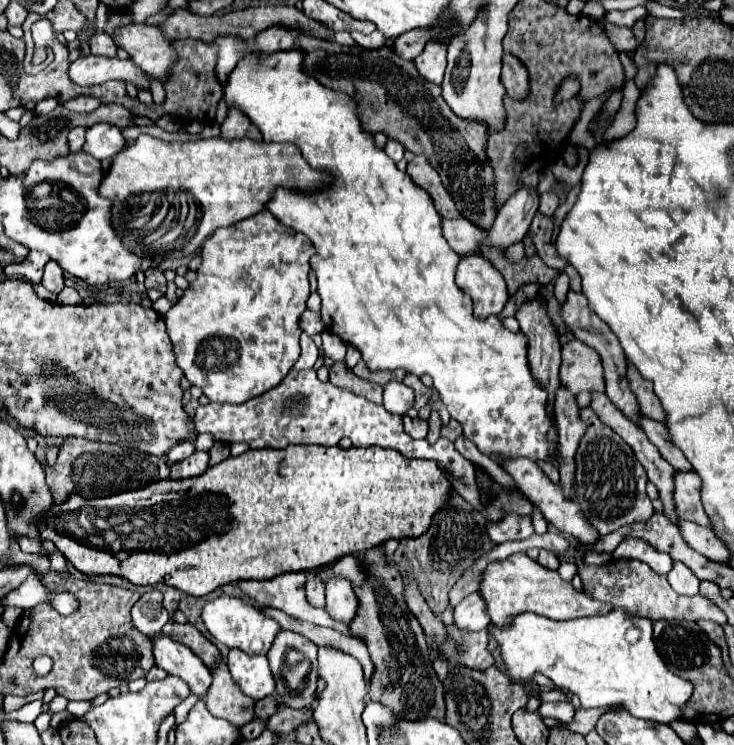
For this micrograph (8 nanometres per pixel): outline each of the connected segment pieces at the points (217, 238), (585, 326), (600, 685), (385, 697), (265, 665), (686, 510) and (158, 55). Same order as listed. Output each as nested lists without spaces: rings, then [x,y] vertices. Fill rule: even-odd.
[[[262,210],[260,214],[254,214],[252,218],[246,218],[244,222],[236,222],[236,226],[226,226],[226,228],[216,230],[216,234],[212,234],[202,244],[202,264],[198,268],[198,278],[184,290],[182,298],[164,314],[164,320],[166,320],[168,336],[170,336],[172,344],[174,344],[174,354],[176,354],[178,366],[182,368],[182,372],[190,380],[190,384],[198,386],[210,402],[242,404],[242,402],[246,402],[246,400],[250,400],[254,396],[260,396],[262,392],[274,388],[290,372],[296,358],[300,356],[298,338],[300,338],[302,330],[298,326],[298,320],[300,320],[302,312],[306,310],[306,300],[308,300],[308,294],[310,294],[310,288],[308,288],[310,264],[308,264],[308,260],[310,260],[312,254],[314,254],[312,242],[304,234],[294,232],[294,230],[286,228],[284,224],[280,224],[268,210]]]
[[[572,290],[566,294],[564,304],[560,304],[560,316],[562,316],[562,320],[564,320],[564,326],[566,326],[578,340],[582,340],[584,344],[592,346],[592,348],[600,354],[602,366],[604,366],[604,380],[606,380],[606,394],[608,394],[608,398],[610,398],[632,422],[636,422],[636,418],[638,418],[638,414],[640,414],[640,406],[638,406],[638,402],[636,402],[632,390],[628,388],[628,382],[626,382],[626,356],[624,356],[624,350],[622,350],[620,342],[618,342],[618,338],[614,336],[614,332],[612,332],[608,326],[604,326],[604,322],[602,322],[596,314],[592,314],[592,310],[588,308],[588,302],[586,302],[584,294],[576,294],[576,292],[572,292]]]
[[[612,610],[610,614],[604,614],[604,616],[592,616],[592,618],[588,616],[588,618],[576,618],[576,620],[566,620],[566,622],[556,622],[544,616],[536,616],[532,612],[524,612],[512,618],[508,626],[504,628],[490,626],[488,632],[498,642],[506,674],[514,682],[530,682],[534,674],[542,672],[556,686],[566,688],[570,694],[576,694],[584,708],[620,706],[628,710],[634,718],[656,720],[656,722],[668,724],[672,720],[680,720],[680,708],[692,694],[692,684],[672,674],[660,660],[656,646],[652,642],[650,620],[628,616],[624,610]],[[634,630],[638,634],[636,640],[630,638]]]
[[[384,546],[368,550],[364,554],[364,562],[370,566],[370,580],[362,588],[354,590],[360,600],[360,610],[350,624],[350,630],[368,646],[374,664],[374,674],[368,682],[368,698],[372,702],[388,706],[398,718],[408,718],[412,722],[420,718],[436,718],[442,722],[442,682],[432,668],[432,652],[422,632],[422,626],[406,608],[398,568],[386,562]]]
[[[230,650],[228,668],[240,690],[254,698],[266,698],[276,690],[276,682],[266,656],[248,656],[242,650]]]
[[[694,470],[674,472],[674,510],[680,518],[692,520],[700,526],[710,526],[710,520],[700,502],[700,476]]]
[[[128,24],[114,30],[112,40],[118,48],[126,50],[146,74],[154,76],[156,80],[164,82],[168,70],[176,58],[174,50],[170,48],[170,40],[162,36],[158,26],[148,24]]]

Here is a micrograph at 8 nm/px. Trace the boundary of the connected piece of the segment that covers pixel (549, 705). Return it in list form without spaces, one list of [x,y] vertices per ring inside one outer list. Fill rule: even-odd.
[[[542,702],[538,714],[542,718],[556,718],[560,722],[570,722],[574,716],[574,706],[572,702]]]

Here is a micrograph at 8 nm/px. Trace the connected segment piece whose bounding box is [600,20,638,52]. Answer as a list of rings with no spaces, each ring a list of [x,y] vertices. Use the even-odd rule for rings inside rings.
[[[600,20],[600,24],[604,26],[604,30],[608,32],[610,40],[614,42],[616,50],[634,50],[638,46],[638,42],[634,40],[632,36],[632,30],[630,28],[620,28],[620,26],[614,26],[614,24],[608,24],[606,20]]]

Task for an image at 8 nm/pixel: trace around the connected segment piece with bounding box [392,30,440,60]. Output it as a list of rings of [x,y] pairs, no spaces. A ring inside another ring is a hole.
[[[410,30],[408,34],[402,34],[394,40],[394,52],[404,60],[414,60],[426,46],[426,42],[440,34],[440,30]]]

